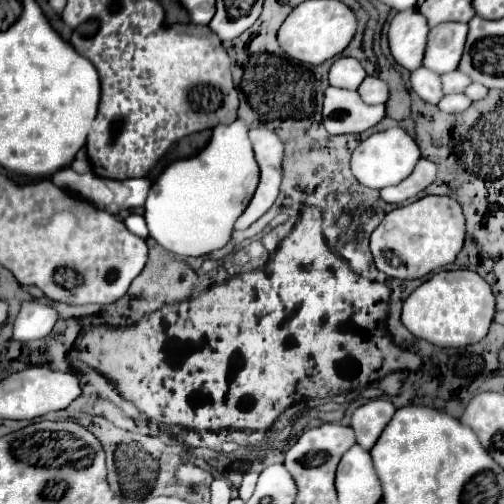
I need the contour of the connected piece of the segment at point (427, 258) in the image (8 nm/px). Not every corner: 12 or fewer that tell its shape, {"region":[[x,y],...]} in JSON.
{"region":[[427,195],[371,235],[379,271],[421,279],[455,261],[465,217]]}

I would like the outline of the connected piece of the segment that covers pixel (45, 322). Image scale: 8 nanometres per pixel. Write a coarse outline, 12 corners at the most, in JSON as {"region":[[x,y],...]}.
{"region":[[35,301],[23,303],[13,339],[43,339],[57,313]]}

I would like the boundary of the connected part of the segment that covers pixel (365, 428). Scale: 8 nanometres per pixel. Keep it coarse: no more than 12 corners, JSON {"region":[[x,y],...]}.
{"region":[[371,399],[351,419],[357,443],[369,451],[397,407]]}

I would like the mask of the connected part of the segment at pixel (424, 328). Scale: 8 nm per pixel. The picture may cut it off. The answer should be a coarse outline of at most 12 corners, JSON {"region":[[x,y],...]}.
{"region":[[439,271],[403,303],[403,325],[437,347],[487,337],[491,285]]}

